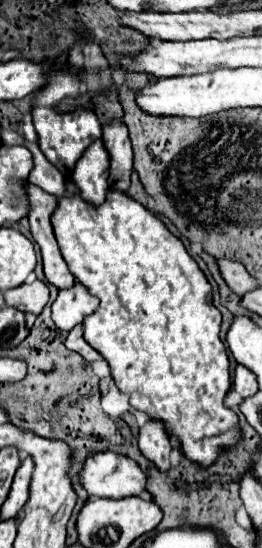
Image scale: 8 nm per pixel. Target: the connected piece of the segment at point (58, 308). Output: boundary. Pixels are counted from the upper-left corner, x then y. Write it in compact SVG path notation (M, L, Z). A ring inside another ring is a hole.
M74 284L74 288L58 292L56 302L52 304L52 320L56 328L70 332L76 324L82 324L86 316L96 312L96 308L98 300L92 298L82 284Z

